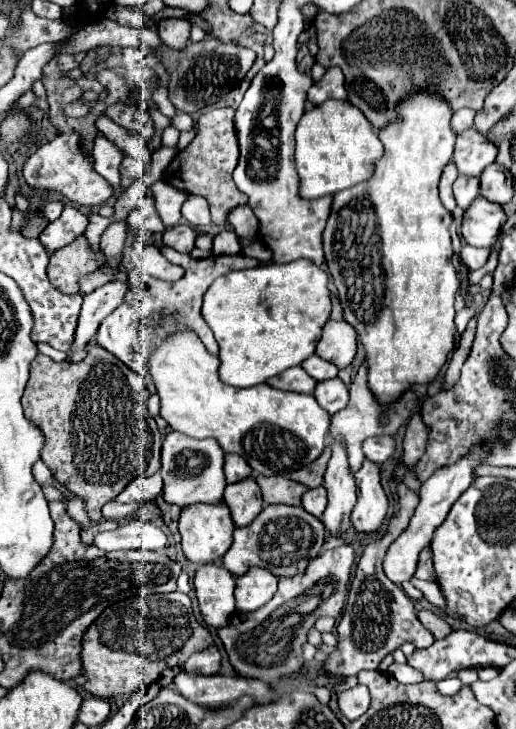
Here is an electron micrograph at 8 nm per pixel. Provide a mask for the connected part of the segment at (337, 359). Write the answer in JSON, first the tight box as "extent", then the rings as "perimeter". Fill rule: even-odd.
{"extent":[317,321,357,369],"perimeter":[[[327,321],[317,343],[317,355],[335,363],[339,369],[347,367],[357,351],[357,333],[345,321]]]}

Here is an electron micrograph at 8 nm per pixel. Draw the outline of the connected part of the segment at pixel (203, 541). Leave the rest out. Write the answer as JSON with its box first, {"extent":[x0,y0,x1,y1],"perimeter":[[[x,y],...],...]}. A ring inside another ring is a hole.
{"extent":[179,501,235,565],"perimeter":[[[219,501],[219,503],[195,503],[195,505],[187,505],[181,509],[181,517],[179,517],[181,547],[183,547],[185,557],[197,565],[219,561],[227,553],[227,549],[231,547],[233,529],[235,529],[235,525],[233,525],[229,507],[223,501]]]}

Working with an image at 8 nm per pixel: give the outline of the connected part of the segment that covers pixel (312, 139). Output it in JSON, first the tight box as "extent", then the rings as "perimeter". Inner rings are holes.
{"extent":[295,99,383,199],"perimeter":[[[329,99],[305,111],[295,131],[295,163],[301,177],[301,195],[317,199],[341,189],[349,189],[373,173],[375,159],[381,157],[383,145],[365,115],[349,101]]]}

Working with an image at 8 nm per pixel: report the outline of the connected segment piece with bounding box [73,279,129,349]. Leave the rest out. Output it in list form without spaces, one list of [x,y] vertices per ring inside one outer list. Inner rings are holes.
[[[117,279],[117,281],[105,283],[103,287],[97,287],[93,293],[83,297],[83,307],[81,307],[81,315],[79,315],[77,335],[75,335],[75,343],[73,343],[75,349],[85,347],[93,339],[99,323],[113,309],[117,309],[123,303],[123,297],[125,297],[127,291],[129,291],[127,281],[119,281]]]

